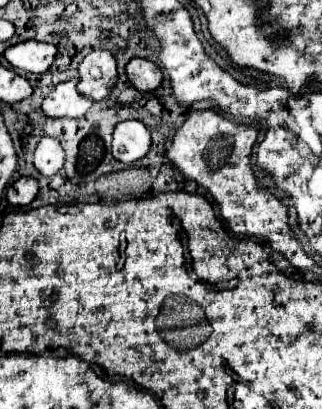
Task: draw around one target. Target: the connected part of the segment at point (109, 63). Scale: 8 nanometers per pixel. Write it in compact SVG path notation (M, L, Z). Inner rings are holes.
M95 50L87 54L77 72L79 94L93 102L103 100L117 82L117 62L109 50Z

